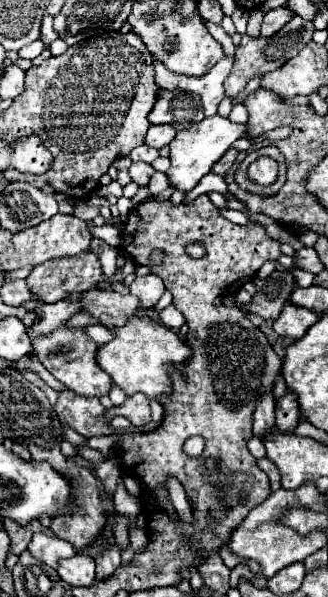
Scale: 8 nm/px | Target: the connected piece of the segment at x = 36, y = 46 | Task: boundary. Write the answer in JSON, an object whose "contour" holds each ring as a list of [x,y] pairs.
{"contour":[[[38,39],[38,41],[32,41],[30,45],[26,45],[26,49],[20,49],[18,55],[20,55],[22,59],[36,59],[44,49],[46,49],[46,45]]]}

